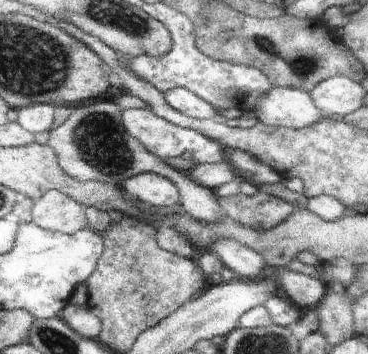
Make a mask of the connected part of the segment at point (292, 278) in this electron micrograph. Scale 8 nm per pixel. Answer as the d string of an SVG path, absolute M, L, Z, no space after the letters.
M289 268L279 270L279 281L284 292L301 310L306 310L308 306L316 308L327 291L327 286L320 279Z

